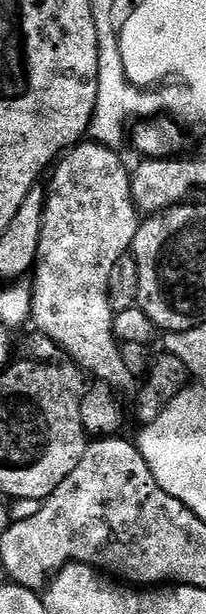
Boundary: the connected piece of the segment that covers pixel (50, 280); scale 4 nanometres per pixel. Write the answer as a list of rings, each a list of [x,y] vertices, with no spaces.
[[[83,141],[71,148],[58,160],[57,166],[54,168],[55,176],[51,179],[51,187],[46,188],[47,204],[45,205],[45,217],[43,218],[43,232],[41,233],[41,245],[39,246],[39,261],[35,265],[33,272],[33,294],[31,297],[32,312],[39,315],[39,331],[44,335],[48,335],[55,342],[56,347],[67,351],[72,355],[74,362],[88,376],[94,377],[98,382],[107,384],[108,387],[114,387],[116,392],[124,393],[131,386],[136,385],[137,379],[130,375],[129,369],[126,368],[125,361],[122,359],[121,343],[117,338],[115,329],[116,312],[111,309],[111,278],[113,277],[113,269],[117,265],[117,261],[121,261],[130,252],[131,243],[137,237],[137,231],[141,222],[141,212],[135,205],[135,198],[131,192],[131,171],[129,167],[119,160],[120,152],[112,149],[104,144],[94,141]]]

